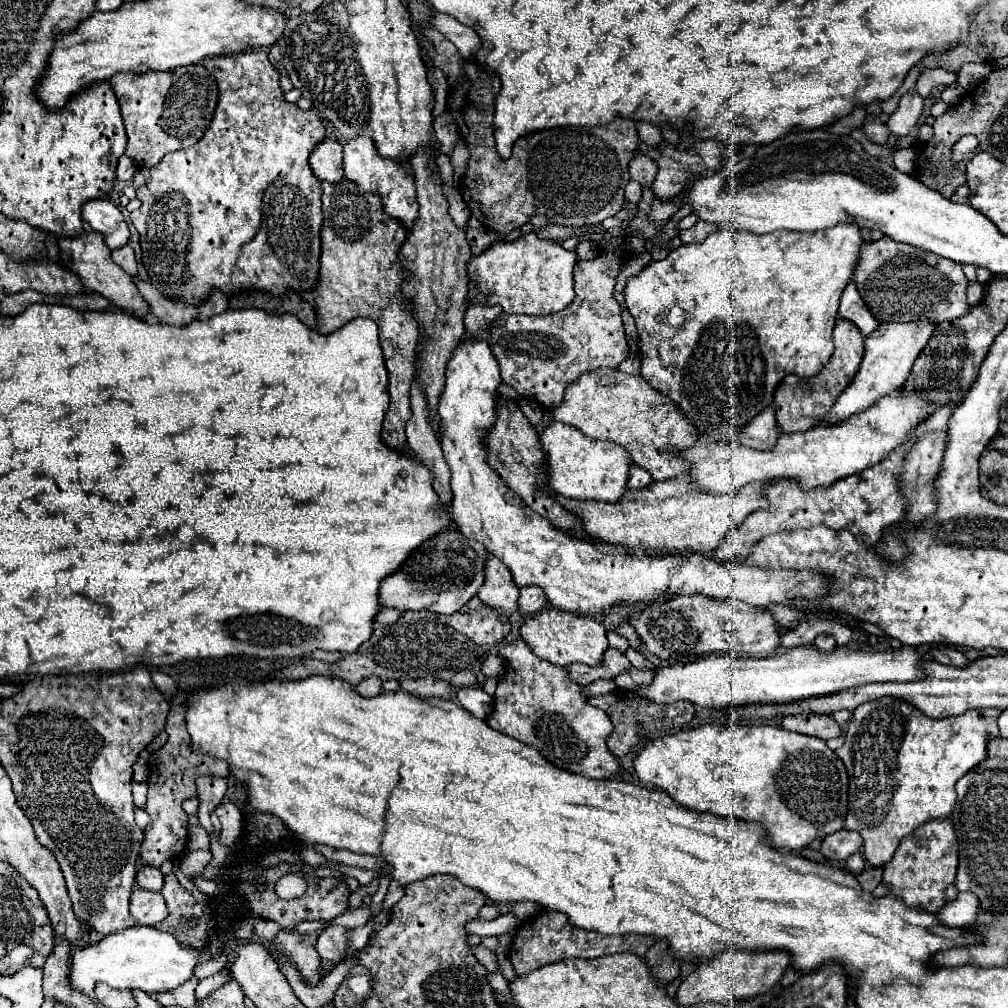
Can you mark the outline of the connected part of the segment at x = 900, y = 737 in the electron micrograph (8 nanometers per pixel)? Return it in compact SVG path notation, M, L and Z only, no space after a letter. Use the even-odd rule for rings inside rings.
M881 698L855 708L845 744L835 752L849 772L849 814L845 828L857 830L863 836L863 854L871 866L885 866L891 862L901 838L909 836L919 824L933 818L947 818L951 814L957 798L957 780L985 760L987 736L999 736L999 714L1001 710L997 708L983 708L967 710L961 716L933 720L899 698Z

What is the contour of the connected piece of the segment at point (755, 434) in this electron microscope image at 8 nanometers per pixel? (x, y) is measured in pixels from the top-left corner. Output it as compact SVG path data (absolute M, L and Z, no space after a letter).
M769 406L743 428L739 442L747 448L767 452L777 444L777 438L779 438L779 428L775 420L775 410Z

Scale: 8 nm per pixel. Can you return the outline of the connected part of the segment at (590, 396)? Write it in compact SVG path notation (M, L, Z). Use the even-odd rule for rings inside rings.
M599 368L585 372L565 390L565 400L551 410L553 420L571 424L595 440L611 440L623 446L633 464L645 468L653 480L681 476L689 464L681 460L675 446L693 446L697 442L695 428L683 418L679 408L659 390L651 388L639 374L623 374L621 370Z

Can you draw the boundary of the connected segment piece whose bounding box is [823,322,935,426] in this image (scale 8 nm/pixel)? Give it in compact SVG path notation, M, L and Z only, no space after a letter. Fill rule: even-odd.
M891 322L891 324L883 324L879 326L875 332L871 332L871 336L865 338L865 356L861 362L861 368L857 372L857 376L853 378L853 382L839 394L837 402L833 404L833 408L827 414L827 420L823 422L825 426L829 424L839 424L845 418L863 412L865 408L869 408L871 404L875 404L881 396L887 394L895 394L899 388L903 388L915 358L923 352L923 348L927 346L931 334L935 330L935 324L915 324L915 322Z

